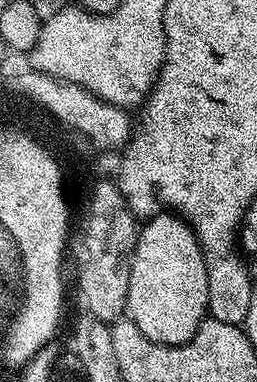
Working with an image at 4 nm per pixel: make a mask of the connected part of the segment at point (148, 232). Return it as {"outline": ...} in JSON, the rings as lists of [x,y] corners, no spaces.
{"outline":[[[175,213],[154,215],[139,228],[130,265],[126,315],[134,321],[134,325],[138,325],[138,329],[142,329],[146,337],[150,337],[150,341],[165,343],[171,347],[180,347],[192,340],[198,325],[208,315],[208,274],[204,250],[200,248],[191,225],[179,215]]]}

